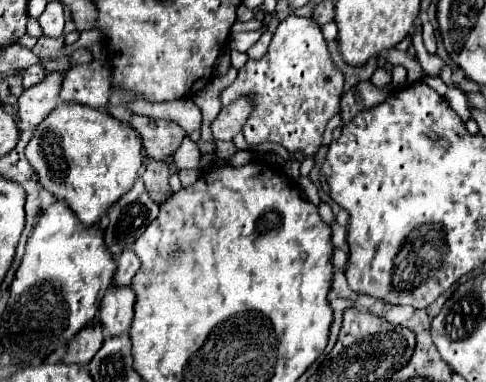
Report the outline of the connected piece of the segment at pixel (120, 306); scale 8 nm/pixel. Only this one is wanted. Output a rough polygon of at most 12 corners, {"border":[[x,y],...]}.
{"border":[[109,288],[99,308],[107,336],[133,322],[135,292]]}

